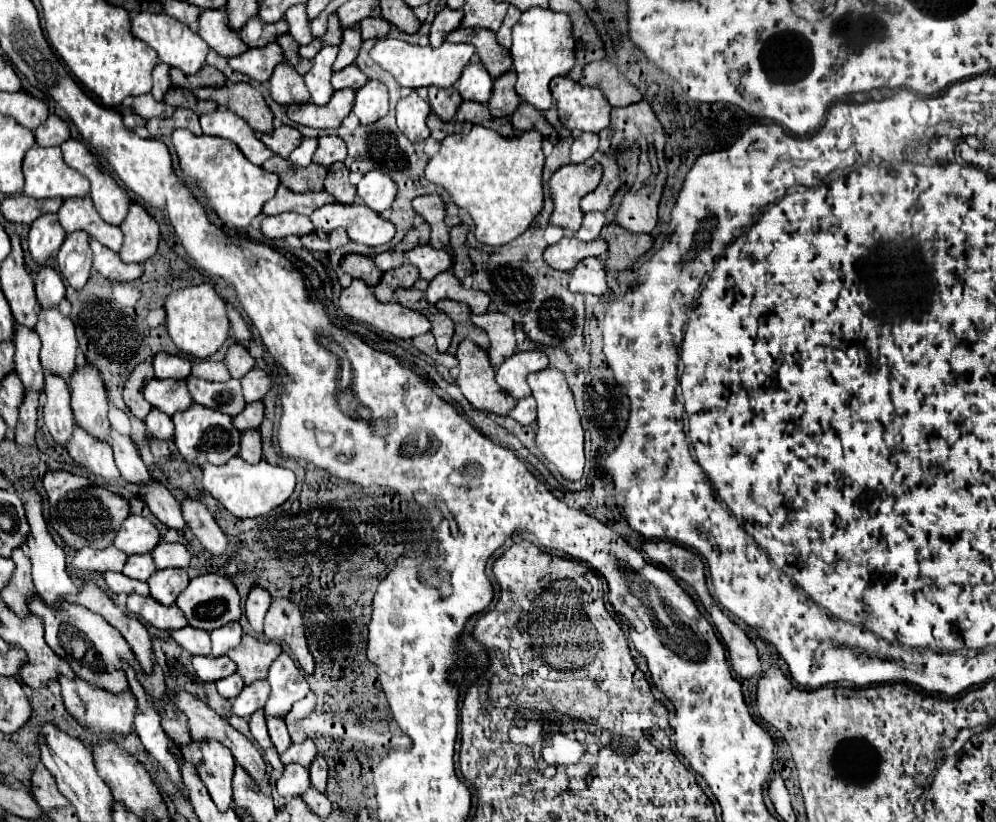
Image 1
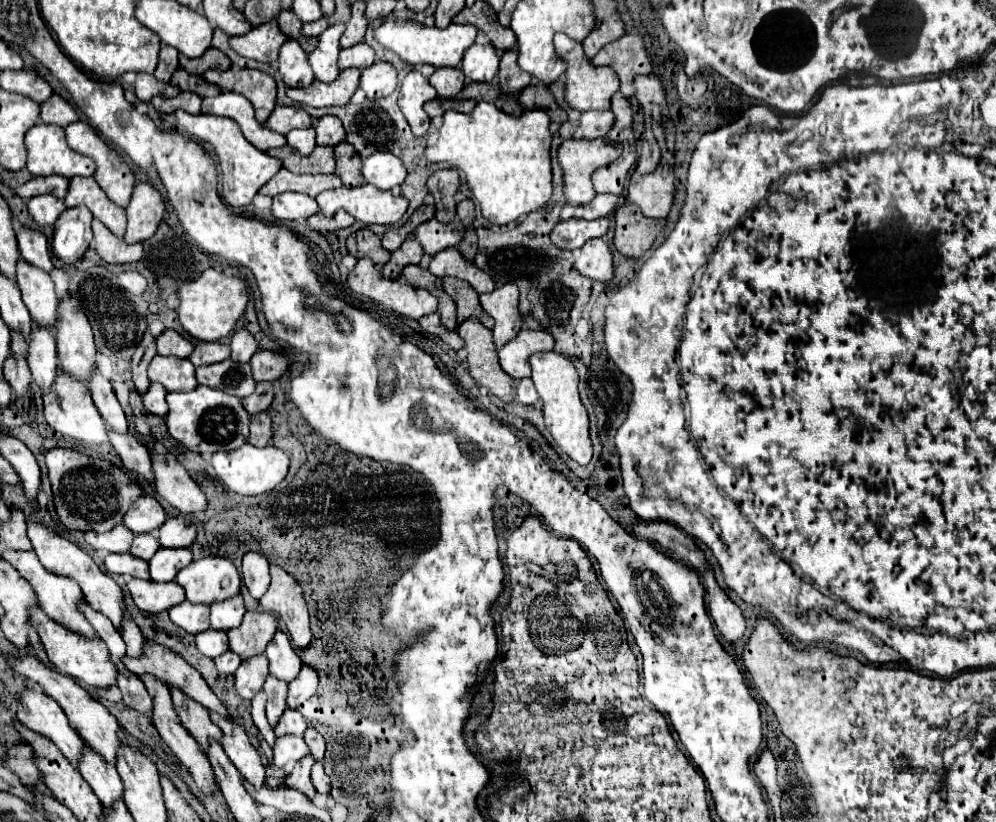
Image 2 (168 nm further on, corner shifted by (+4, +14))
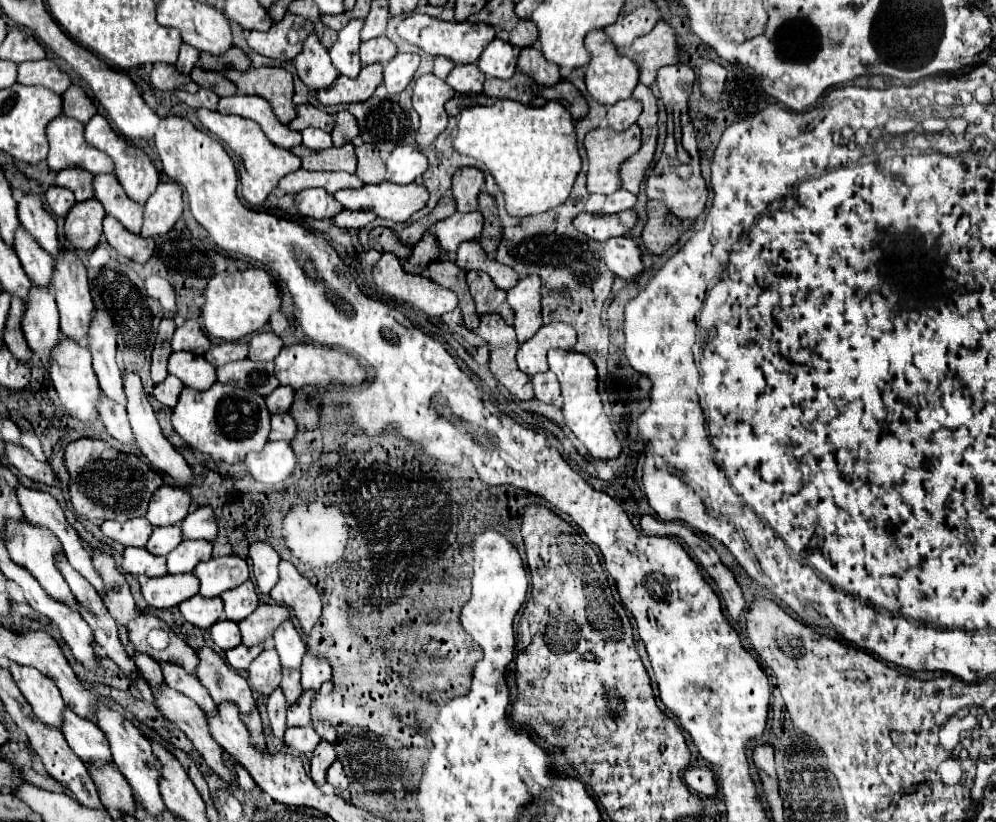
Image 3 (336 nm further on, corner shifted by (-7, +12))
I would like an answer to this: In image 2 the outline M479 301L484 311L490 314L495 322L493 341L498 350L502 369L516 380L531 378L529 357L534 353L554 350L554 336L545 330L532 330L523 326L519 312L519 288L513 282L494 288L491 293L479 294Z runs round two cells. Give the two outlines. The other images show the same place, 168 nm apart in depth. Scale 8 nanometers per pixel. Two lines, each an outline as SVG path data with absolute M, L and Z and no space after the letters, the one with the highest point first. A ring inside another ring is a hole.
M513 282L505 283L491 293L479 294L479 301L495 322L493 341L499 350L523 328L519 312L519 288Z
M521 328L516 337L498 350L499 363L513 379L531 378L529 357L534 353L554 350L555 340L545 330Z

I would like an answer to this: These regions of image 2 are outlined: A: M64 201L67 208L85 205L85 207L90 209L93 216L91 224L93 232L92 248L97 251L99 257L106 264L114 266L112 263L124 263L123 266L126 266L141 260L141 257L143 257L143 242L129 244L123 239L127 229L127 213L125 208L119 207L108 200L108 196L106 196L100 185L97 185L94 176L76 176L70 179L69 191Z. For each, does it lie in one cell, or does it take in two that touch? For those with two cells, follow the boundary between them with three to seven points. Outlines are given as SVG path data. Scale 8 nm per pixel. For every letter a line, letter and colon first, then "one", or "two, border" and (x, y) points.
A: two, border (93, 218), (100, 220), (114, 234), (122, 238)

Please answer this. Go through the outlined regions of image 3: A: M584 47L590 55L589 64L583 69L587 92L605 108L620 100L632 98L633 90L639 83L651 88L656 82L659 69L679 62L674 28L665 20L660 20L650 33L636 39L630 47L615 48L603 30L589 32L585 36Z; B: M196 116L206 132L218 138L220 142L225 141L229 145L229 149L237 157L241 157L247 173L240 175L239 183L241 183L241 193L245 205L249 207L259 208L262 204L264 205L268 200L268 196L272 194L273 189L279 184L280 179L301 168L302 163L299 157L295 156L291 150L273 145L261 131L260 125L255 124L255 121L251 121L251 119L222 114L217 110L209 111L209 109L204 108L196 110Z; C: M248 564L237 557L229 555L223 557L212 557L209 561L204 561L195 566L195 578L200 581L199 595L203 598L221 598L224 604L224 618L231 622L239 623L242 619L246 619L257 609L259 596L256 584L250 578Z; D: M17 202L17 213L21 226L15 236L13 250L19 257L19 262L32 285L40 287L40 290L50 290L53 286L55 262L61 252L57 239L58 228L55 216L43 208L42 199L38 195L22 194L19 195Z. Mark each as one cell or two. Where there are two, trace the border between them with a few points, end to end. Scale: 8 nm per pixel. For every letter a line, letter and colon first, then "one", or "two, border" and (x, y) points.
A: two, border (618, 48), (621, 54), (635, 64), (639, 82)
B: one
C: two, border (249, 580), (233, 589), (226, 590), (220, 597)
D: two, border (21, 225), (37, 242), (55, 260)

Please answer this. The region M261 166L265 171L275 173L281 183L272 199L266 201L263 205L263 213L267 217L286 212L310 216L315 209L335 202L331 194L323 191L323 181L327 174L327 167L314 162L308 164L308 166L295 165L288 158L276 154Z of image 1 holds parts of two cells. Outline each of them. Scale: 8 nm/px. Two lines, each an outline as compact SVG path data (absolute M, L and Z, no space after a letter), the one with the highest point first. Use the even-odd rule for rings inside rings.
M274 155L266 160L262 169L275 173L288 190L295 193L319 192L323 190L323 181L327 174L327 167L314 162L308 166L292 163L288 158Z
M280 184L272 199L264 203L263 213L267 217L286 212L310 216L315 209L334 202L334 197L326 191L295 193Z

